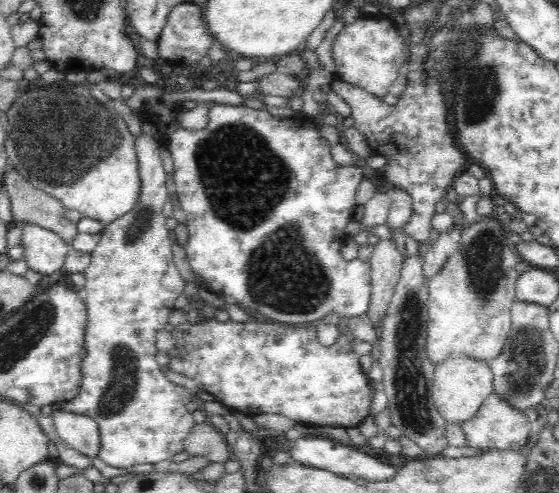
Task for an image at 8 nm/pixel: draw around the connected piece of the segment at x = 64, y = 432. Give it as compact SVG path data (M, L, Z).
M56 411L52 418L55 437L59 437L68 447L91 459L98 458L102 449L102 439L96 421L86 415Z

